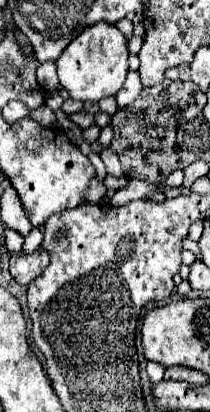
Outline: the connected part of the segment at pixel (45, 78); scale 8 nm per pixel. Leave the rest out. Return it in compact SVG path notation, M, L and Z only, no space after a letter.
M48 61L44 67L38 67L36 76L40 86L47 92L57 90L59 80L56 72L55 62Z

